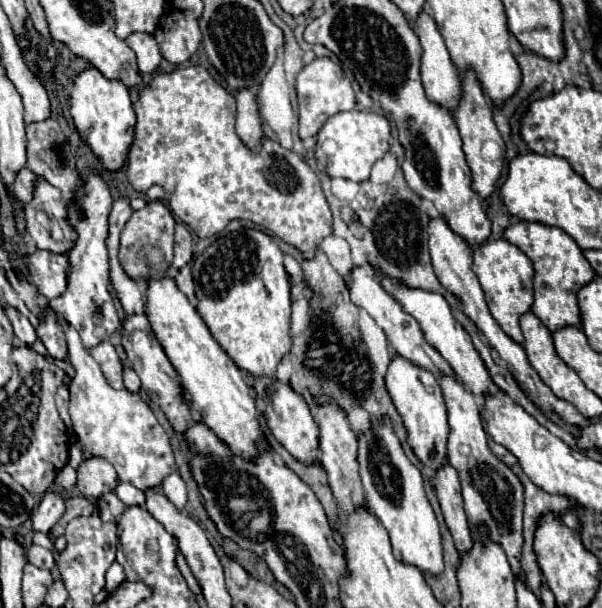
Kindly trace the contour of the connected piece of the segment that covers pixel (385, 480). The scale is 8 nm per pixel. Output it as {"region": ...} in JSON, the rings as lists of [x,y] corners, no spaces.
{"region":[[[383,420],[383,424],[375,424],[369,436],[359,438],[359,466],[363,488],[367,494],[367,510],[375,514],[389,532],[391,546],[397,558],[419,568],[421,572],[441,576],[445,564],[437,518],[425,496],[421,472],[403,454],[403,448],[393,434],[393,426],[389,426],[389,422]]]}

